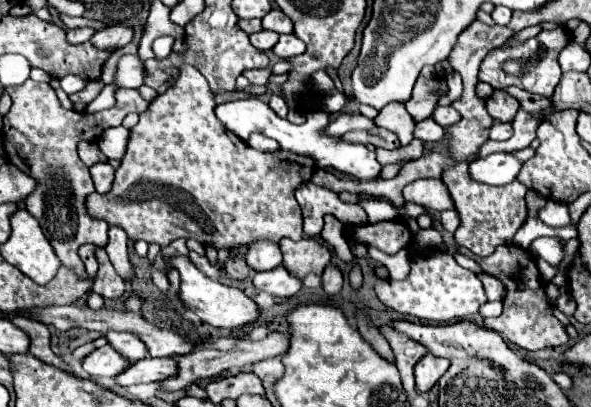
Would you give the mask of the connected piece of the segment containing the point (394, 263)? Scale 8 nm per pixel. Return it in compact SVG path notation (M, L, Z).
M368 248L368 256L380 264L384 264L390 272L390 278L392 280L404 280L404 276L408 276L408 266L410 266L410 258L408 258L408 252L406 250L400 250L392 256L384 254L384 252L378 252L378 248Z

